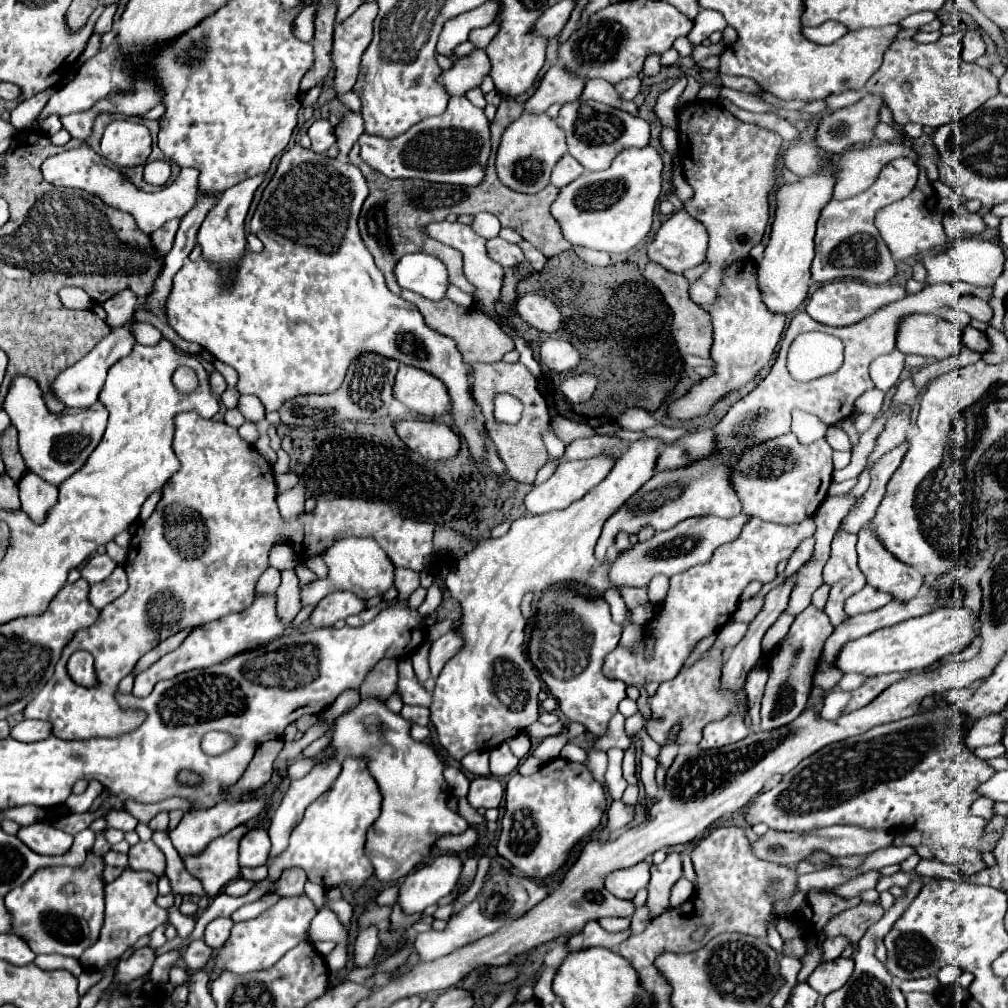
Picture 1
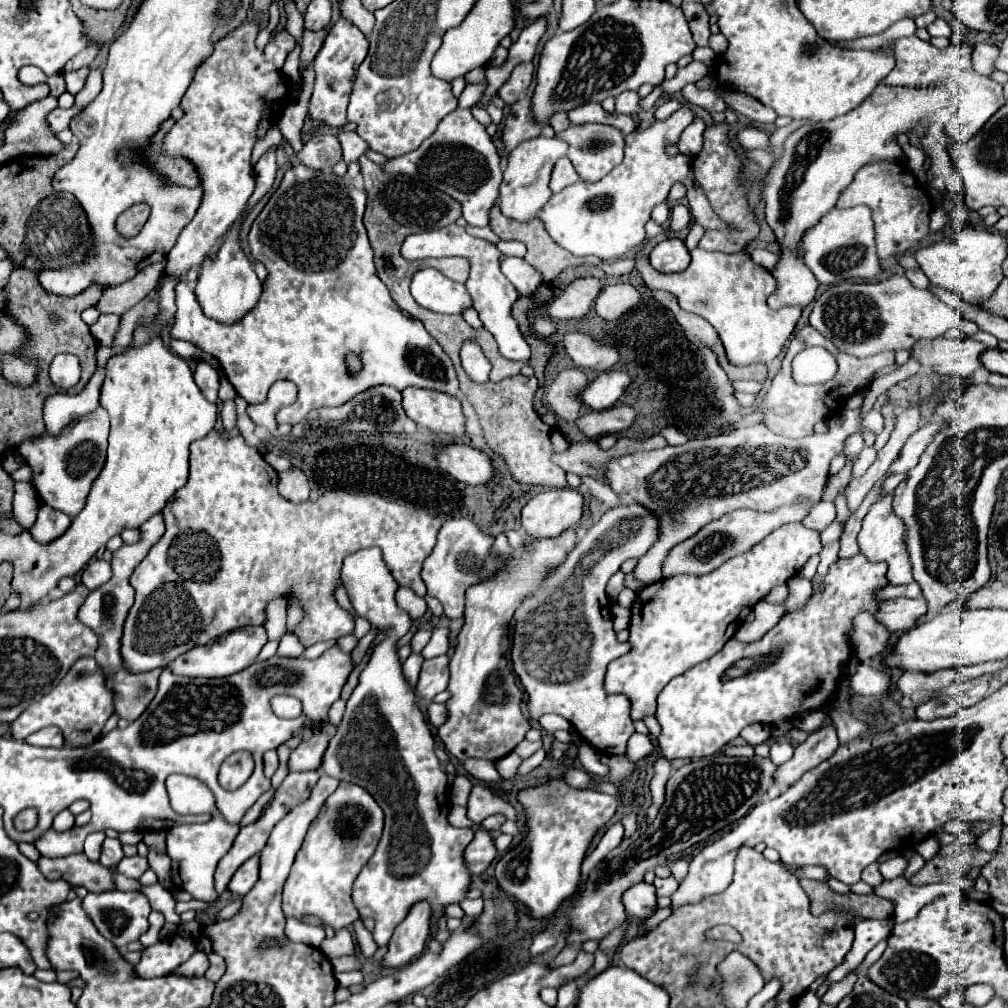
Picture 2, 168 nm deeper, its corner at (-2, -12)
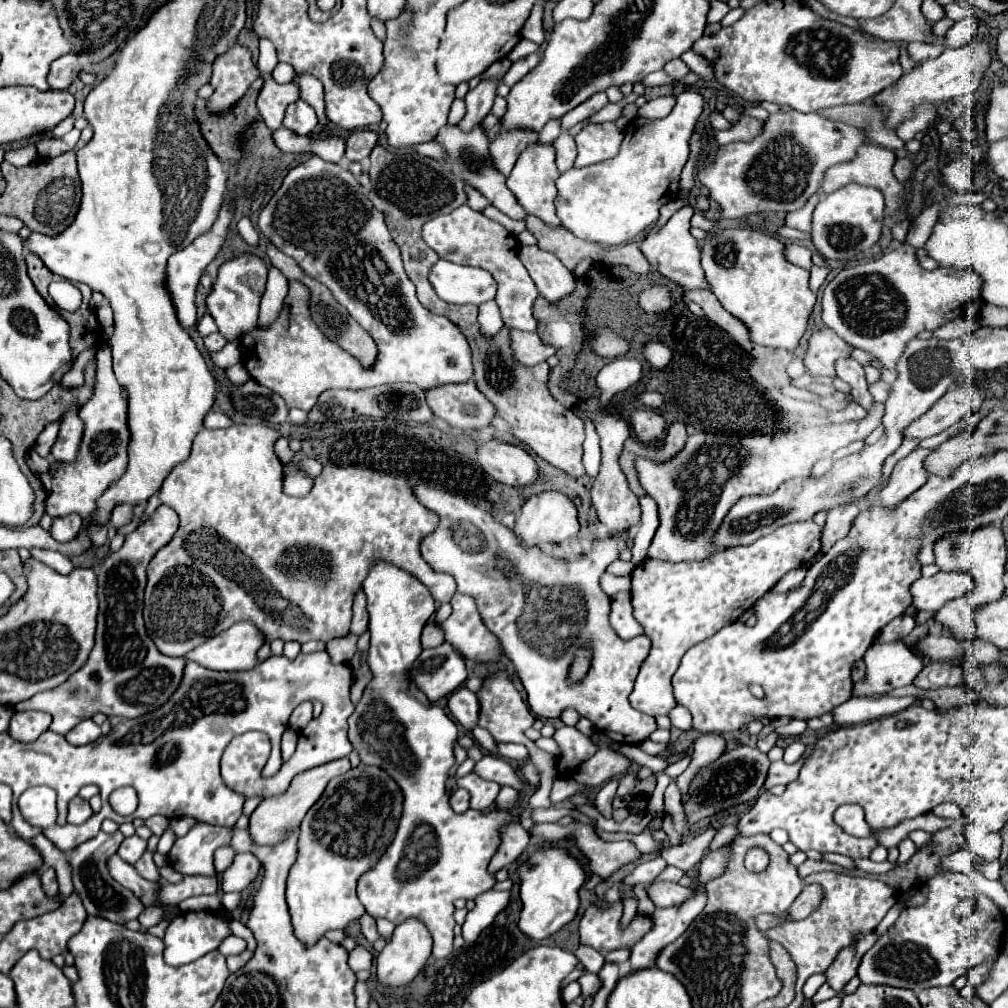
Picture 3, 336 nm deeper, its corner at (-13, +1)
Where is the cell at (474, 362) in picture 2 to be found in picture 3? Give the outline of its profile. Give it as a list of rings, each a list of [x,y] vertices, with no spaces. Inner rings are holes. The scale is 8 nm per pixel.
[[[495,300],[491,302],[485,302],[479,306],[479,322],[481,322],[481,332],[491,336],[491,334],[497,334],[503,326],[503,320],[501,320],[501,314],[499,314],[499,306]]]

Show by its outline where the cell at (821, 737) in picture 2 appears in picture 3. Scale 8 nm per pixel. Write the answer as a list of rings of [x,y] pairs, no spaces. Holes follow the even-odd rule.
[[[807,746],[801,762],[797,762],[797,764],[785,764],[783,760],[773,762],[771,768],[769,768],[767,780],[765,780],[765,790],[771,790],[775,784],[785,784],[785,786],[791,784],[797,778],[797,774],[799,774],[799,770],[801,770],[801,766],[803,766],[809,752],[811,752],[811,746]]]

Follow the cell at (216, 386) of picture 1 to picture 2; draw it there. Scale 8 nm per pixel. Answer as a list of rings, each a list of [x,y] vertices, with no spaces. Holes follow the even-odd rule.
[[[200,361],[196,371],[194,371],[194,379],[196,379],[196,385],[200,387],[202,395],[210,403],[216,403],[218,401],[218,389],[220,389],[220,375],[218,375],[218,371],[212,365],[208,365],[206,361]]]

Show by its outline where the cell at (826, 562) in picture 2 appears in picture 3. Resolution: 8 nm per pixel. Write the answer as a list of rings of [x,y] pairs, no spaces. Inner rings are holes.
[[[853,502],[849,506],[839,506],[827,514],[827,520],[823,526],[823,536],[821,536],[823,538],[821,550],[829,550],[837,540],[841,540],[849,532],[849,526],[857,512],[859,512],[859,508]]]

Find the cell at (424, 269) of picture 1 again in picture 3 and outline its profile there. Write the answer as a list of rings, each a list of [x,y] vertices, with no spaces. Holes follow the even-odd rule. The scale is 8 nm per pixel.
[[[439,260],[429,274],[437,296],[449,304],[483,304],[495,298],[497,282],[487,270]]]

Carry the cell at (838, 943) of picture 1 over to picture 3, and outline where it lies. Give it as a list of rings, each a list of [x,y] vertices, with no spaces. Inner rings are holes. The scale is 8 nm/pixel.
[[[814,974],[809,977],[802,988],[802,992],[805,998],[812,998],[817,990],[826,982],[824,974]]]

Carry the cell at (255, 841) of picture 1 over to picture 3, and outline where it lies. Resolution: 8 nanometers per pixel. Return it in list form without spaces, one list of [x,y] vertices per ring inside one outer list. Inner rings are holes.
[[[237,854],[235,862],[221,876],[223,892],[241,892],[245,890],[259,874],[261,864],[253,854]]]

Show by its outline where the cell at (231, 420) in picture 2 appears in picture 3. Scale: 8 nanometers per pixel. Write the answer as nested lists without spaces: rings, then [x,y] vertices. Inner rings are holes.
[[[239,362],[236,365],[227,368],[225,372],[229,380],[231,380],[232,384],[235,386],[245,383],[250,378],[243,362]]]

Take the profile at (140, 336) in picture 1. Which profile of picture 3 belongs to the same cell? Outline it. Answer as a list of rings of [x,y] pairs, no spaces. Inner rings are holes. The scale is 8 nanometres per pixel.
[[[209,312],[199,320],[197,330],[201,332],[201,336],[207,336],[207,334],[211,334],[211,332],[215,332],[215,330],[217,330],[217,324],[213,322],[213,316],[211,316]]]

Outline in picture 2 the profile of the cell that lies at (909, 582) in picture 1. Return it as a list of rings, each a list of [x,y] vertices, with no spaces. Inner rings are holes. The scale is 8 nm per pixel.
[[[888,493],[882,501],[876,501],[868,515],[864,517],[864,523],[862,523],[862,531],[858,535],[858,547],[860,547],[860,553],[866,555],[866,559],[870,563],[880,563],[884,561],[888,565],[888,573],[886,573],[886,579],[890,585],[908,585],[912,583],[912,571],[910,571],[910,563],[908,563],[908,555],[906,555],[906,547],[904,547],[904,523],[902,519],[898,519],[892,511],[892,503],[890,503],[890,497],[892,493]]]

